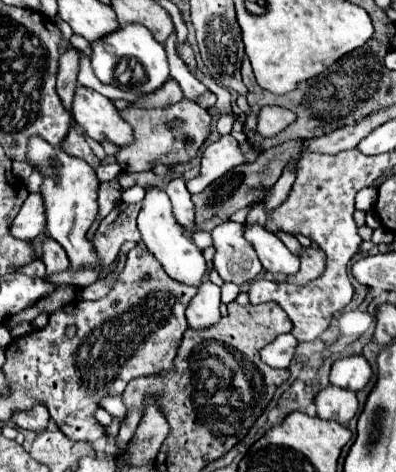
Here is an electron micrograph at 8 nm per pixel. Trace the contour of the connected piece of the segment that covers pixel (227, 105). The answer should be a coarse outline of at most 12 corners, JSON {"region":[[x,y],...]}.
{"region":[[195,71],[190,72],[215,93],[217,101],[208,109],[211,116],[233,115],[231,95],[214,79]]}

